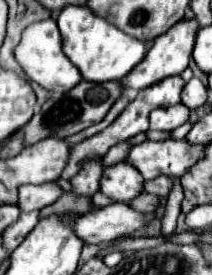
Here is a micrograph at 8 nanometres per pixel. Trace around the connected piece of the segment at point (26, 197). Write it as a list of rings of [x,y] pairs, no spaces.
[[[48,181],[42,185],[22,185],[18,207],[22,211],[42,209],[46,205],[52,205],[62,195],[64,195],[64,189],[56,181]]]

